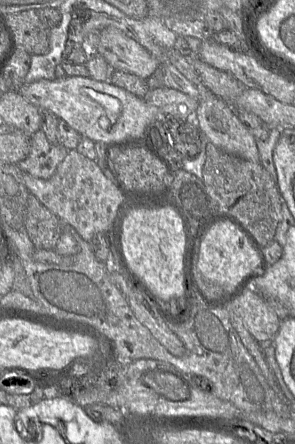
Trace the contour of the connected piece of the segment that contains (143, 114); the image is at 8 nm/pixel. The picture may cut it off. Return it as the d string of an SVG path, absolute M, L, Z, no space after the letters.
M66 76L55 80L41 79L29 84L24 83L18 92L39 109L49 110L59 119L64 120L81 136L87 137L94 142L105 143L105 148L144 140L146 127L156 120L164 119L161 111L157 107L147 104L143 98L136 97L109 81L97 81L90 77Z

